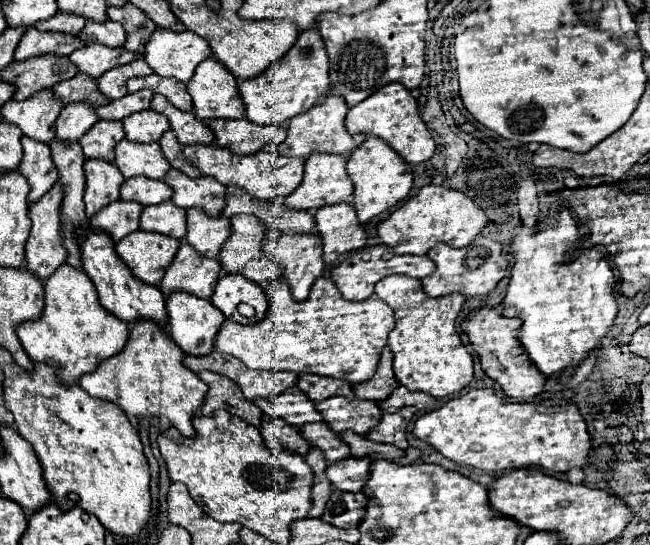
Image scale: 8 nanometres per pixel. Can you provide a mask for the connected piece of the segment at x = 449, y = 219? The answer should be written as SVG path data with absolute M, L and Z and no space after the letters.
M426 185L418 191L418 195L394 209L390 217L378 225L378 237L398 255L426 255L428 249L432 249L436 243L448 243L456 249L470 245L476 239L476 235L480 235L486 223L488 217L484 215L484 211L478 205L474 205L474 201L466 197L462 191L442 185Z

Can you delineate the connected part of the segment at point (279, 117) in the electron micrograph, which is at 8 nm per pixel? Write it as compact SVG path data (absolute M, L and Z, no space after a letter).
M316 29L302 31L292 49L276 61L266 73L258 75L256 79L246 79L238 85L238 93L246 107L246 119L258 125L288 125L288 121L314 107L320 97L326 95L330 89L328 79L328 53L322 43L322 37Z

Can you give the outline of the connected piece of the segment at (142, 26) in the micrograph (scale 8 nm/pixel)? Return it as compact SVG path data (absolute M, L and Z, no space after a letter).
M126 3L124 7L108 7L108 19L116 21L124 27L124 31L126 31L124 49L132 51L132 53L138 53L138 55L142 53L144 41L148 41L150 35L154 33L154 29L156 29L154 21L148 19L132 3Z

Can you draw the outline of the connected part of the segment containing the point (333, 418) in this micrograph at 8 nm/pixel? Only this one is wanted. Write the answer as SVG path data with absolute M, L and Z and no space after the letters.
M330 397L316 405L316 409L324 415L324 421L336 433L352 429L358 435L366 435L378 419L382 417L380 407L374 401L364 399L344 399L344 397Z

